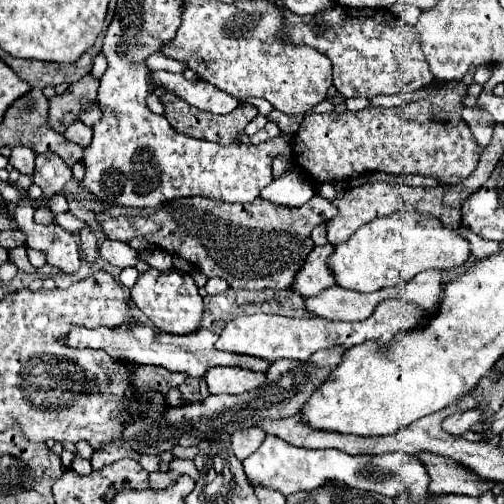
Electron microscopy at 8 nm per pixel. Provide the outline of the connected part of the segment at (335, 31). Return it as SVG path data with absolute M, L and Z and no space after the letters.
M279 7L283 15L283 41L289 45L307 45L327 55L333 65L333 85L343 97L375 97L375 95L393 95L393 93L409 93L415 89L423 89L433 83L433 73L429 63L421 51L417 29L405 23L403 17L393 13L391 9L351 9L339 7L315 13L315 15L295 15L287 7Z

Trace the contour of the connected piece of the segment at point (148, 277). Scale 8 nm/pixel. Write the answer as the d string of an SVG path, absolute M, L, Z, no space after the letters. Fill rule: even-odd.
M147 269L137 277L137 283L131 289L131 301L153 321L157 329L163 333L187 335L199 329L203 317L203 299L197 293L197 285L189 273L177 271L159 271Z

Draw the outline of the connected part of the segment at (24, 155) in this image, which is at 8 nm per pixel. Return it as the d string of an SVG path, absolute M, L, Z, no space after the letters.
M13 147L9 163L23 175L31 175L35 169L35 153L29 147Z

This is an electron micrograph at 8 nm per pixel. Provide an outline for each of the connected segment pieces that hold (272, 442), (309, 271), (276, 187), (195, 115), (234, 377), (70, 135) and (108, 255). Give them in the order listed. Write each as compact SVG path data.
M269 435L261 447L243 461L243 469L249 485L275 489L285 497L299 491L315 491L329 481L345 483L361 491L379 493L391 499L397 499L401 493L407 493L413 503L419 503L427 497L429 473L425 465L407 453L383 453L383 455L347 455L337 449L303 449L295 447L275 435Z
M329 243L323 247L313 247L291 283L293 293L313 297L319 291L335 285L335 279L331 279L331 271L327 271L327 255L331 255L331 247L333 245Z
M285 171L283 177L275 179L271 185L267 185L261 191L263 199L277 203L277 205L287 205L287 207L299 207L307 203L313 195L315 193L313 193L311 183L291 171Z
M169 91L161 93L161 101L165 105L165 117L177 133L183 133L183 135L189 135L189 137L199 137L199 139L205 139L205 141L215 141L219 145L233 143L237 139L237 135L244 131L247 124L253 121L259 113L253 105L241 103L235 111L231 111L227 115L213 115L209 111L199 111L199 109L191 107L189 103L185 103L175 93L169 93Z
M215 367L207 371L205 381L211 395L239 395L251 389L257 389L265 383L265 375L259 371L249 371L241 367Z
M75 121L71 127L67 127L65 137L67 137L69 141L73 141L73 143L81 145L81 147L87 147L87 145L91 143L93 129L91 129L91 127L87 127L87 125L83 125L81 121Z
M105 239L99 245L99 255L101 259L105 259L107 263L123 269L123 267L135 267L137 265L137 251L133 251L127 243L123 241L111 241Z

